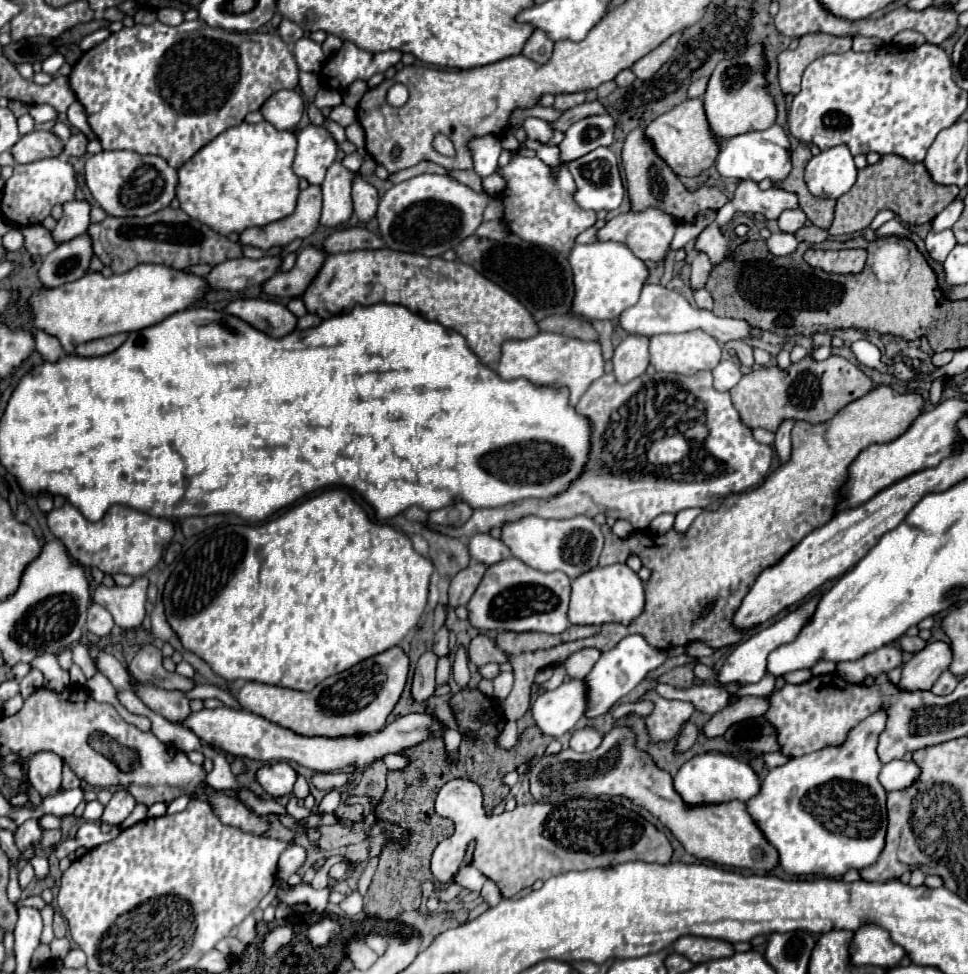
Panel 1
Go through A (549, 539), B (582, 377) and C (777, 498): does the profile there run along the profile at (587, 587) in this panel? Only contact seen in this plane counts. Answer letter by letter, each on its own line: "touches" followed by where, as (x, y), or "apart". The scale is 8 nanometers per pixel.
A: touches (584, 571)
B: apart
C: touches (633, 618)

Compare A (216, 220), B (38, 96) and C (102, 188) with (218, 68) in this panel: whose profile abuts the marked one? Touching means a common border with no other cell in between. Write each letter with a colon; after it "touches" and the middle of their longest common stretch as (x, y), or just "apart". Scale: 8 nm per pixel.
A: touches (208, 142)
B: touches (70, 88)
C: touches (143, 154)

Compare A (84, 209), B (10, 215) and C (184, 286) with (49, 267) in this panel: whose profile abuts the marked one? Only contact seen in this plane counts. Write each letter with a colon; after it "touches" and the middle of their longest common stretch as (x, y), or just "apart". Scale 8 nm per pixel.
A: touches (74, 237)
B: apart
C: touches (67, 282)

